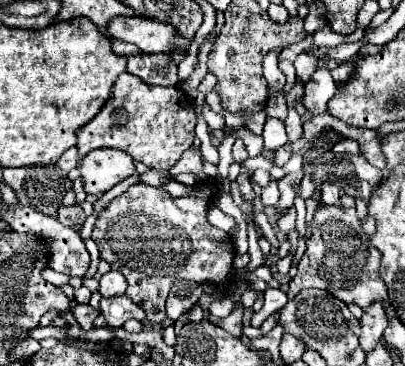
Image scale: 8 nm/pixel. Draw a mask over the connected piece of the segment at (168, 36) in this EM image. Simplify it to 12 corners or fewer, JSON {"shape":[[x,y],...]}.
{"shape":[[114,16],[112,38],[158,54],[188,50],[166,22],[146,16]]}

